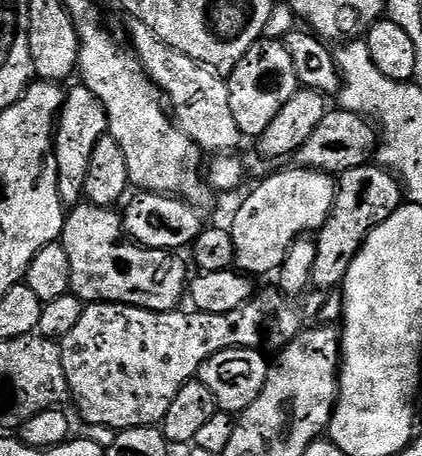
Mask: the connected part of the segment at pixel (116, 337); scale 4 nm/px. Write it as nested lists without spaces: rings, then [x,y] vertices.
[[[280,290],[274,292],[258,291],[252,300],[249,300],[243,306],[239,306],[239,310],[231,310],[227,314],[207,314],[196,310],[188,310],[189,312],[181,312],[182,310],[174,310],[171,312],[152,312],[151,310],[143,310],[135,306],[127,306],[126,304],[91,304],[83,310],[83,318],[79,318],[79,322],[71,330],[71,334],[67,334],[59,342],[61,353],[63,354],[63,372],[67,374],[67,386],[72,403],[77,403],[77,408],[81,411],[81,420],[86,424],[94,424],[95,426],[107,426],[114,430],[124,430],[126,428],[151,428],[160,425],[164,420],[167,410],[171,407],[171,402],[175,402],[175,394],[179,394],[179,390],[187,381],[194,379],[200,373],[201,364],[207,362],[207,358],[211,358],[215,354],[219,354],[223,350],[231,350],[232,348],[250,348],[256,352],[264,352],[266,354],[276,354],[282,348],[286,348],[300,332],[303,331],[303,323],[301,324],[301,316],[297,313],[297,308],[292,299],[286,296]]]

